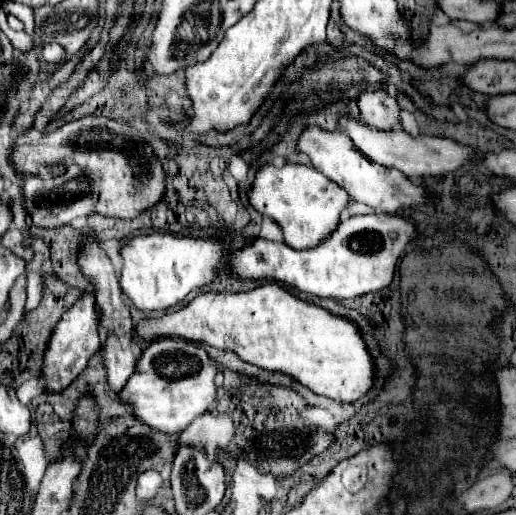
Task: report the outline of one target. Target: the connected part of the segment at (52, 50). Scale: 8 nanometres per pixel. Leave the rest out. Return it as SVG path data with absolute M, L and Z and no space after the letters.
M43 44L41 56L45 62L53 62L53 64L61 64L67 58L65 50L59 44Z

